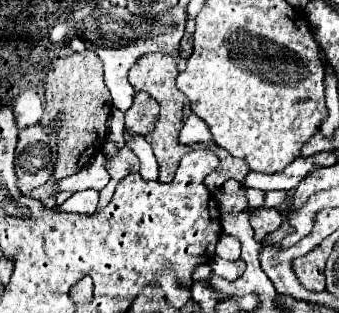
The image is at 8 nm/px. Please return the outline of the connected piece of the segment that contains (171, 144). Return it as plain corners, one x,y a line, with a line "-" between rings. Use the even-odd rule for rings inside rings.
161,52
139,58
139,62
135,62
135,66
129,70
129,82
135,88
135,92
139,92
139,88
147,88
147,94
159,102
159,116
155,122
155,128
153,128
153,132
149,132
145,136
145,140
151,144
155,158
159,162
159,182
171,182
181,156
191,150
189,146
179,142
179,132
181,132
185,120
189,118
191,108
189,108
187,96
181,94
179,88
175,86
177,74
179,74
179,70
177,70
175,58
169,54
161,54

